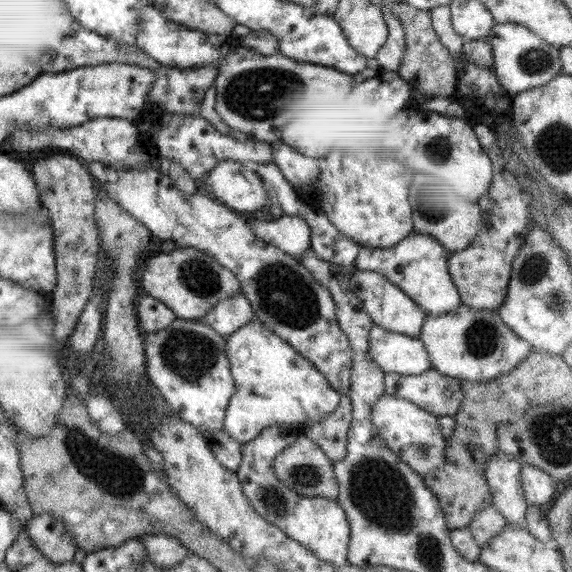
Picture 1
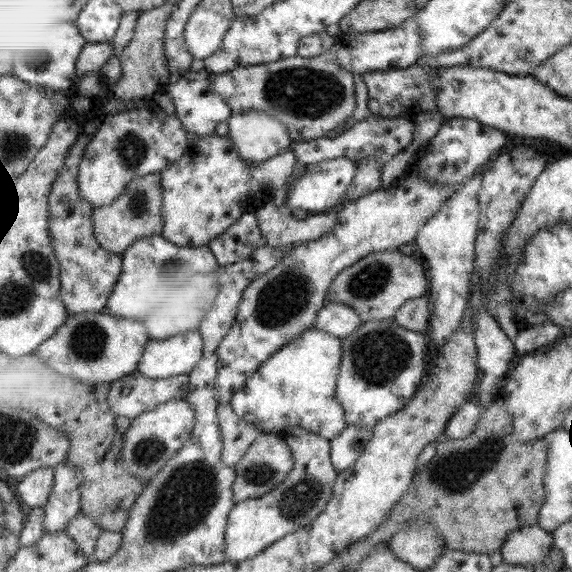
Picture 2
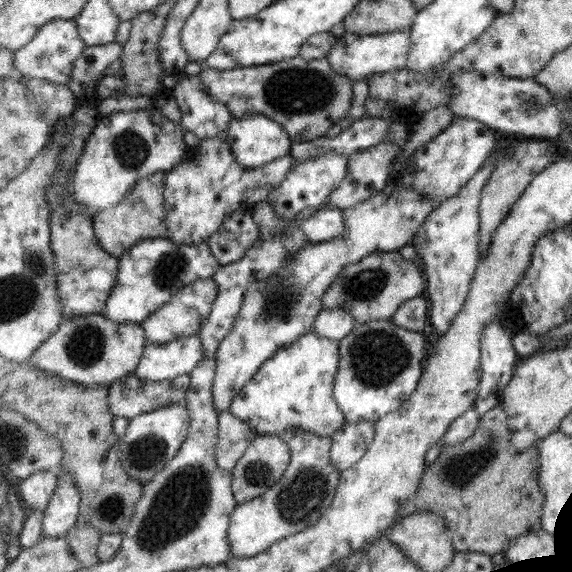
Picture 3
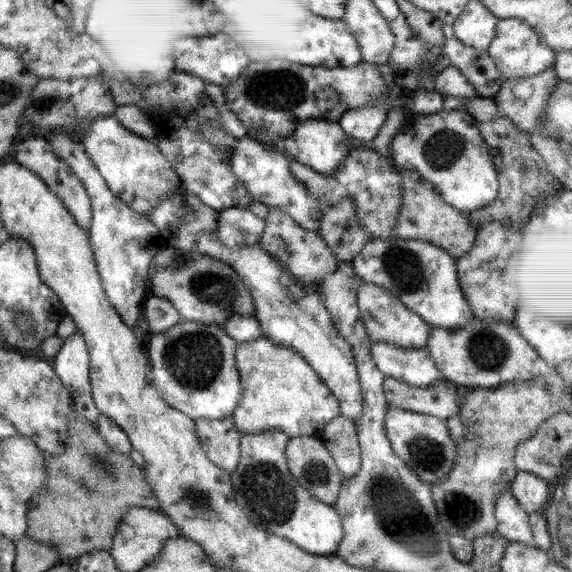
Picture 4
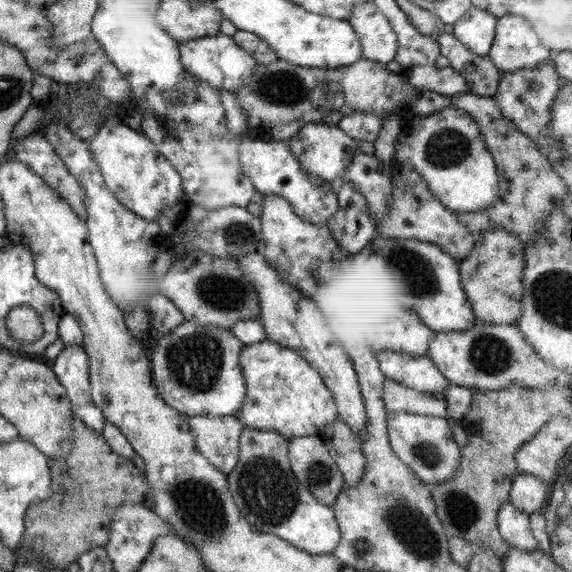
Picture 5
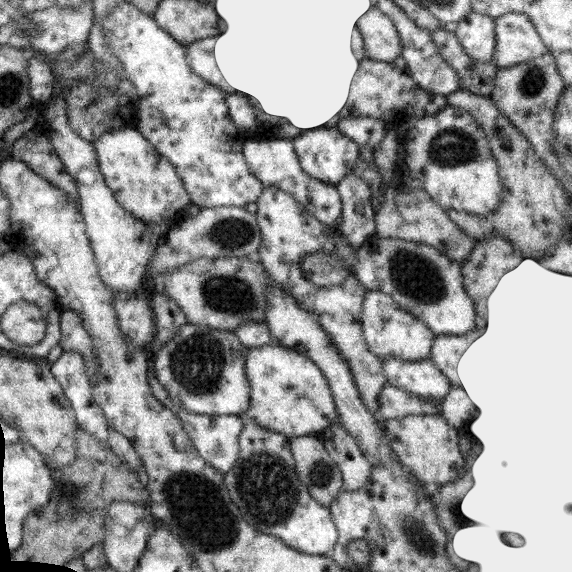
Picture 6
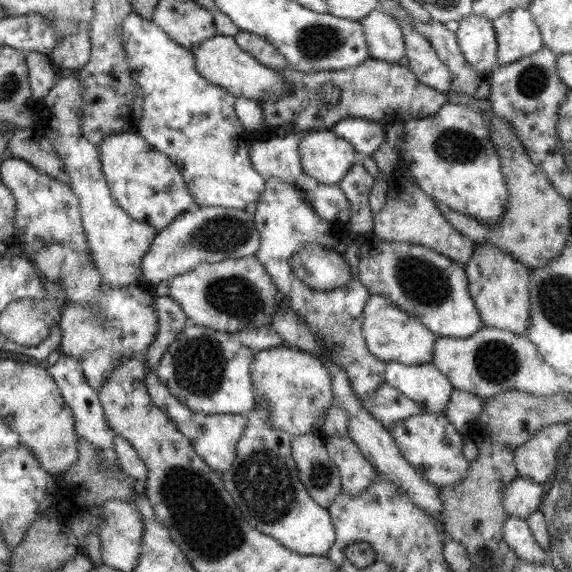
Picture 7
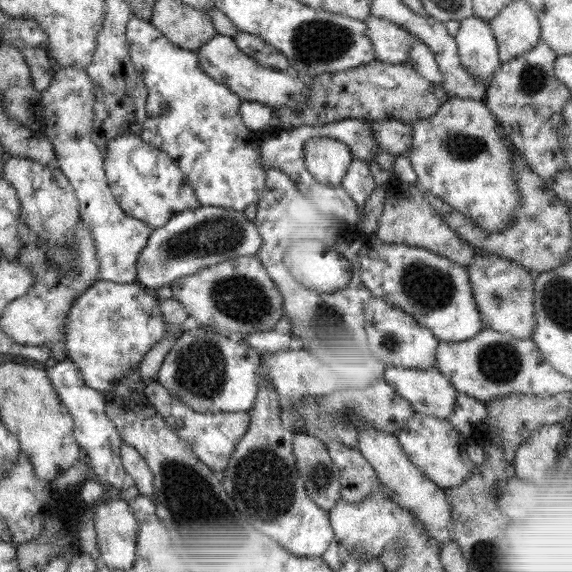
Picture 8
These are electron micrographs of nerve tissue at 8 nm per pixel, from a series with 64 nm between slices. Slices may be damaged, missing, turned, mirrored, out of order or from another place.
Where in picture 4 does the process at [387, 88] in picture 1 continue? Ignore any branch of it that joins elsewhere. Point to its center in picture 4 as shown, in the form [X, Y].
[363, 124]

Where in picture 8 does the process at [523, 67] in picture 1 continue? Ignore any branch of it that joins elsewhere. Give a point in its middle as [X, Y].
[516, 28]

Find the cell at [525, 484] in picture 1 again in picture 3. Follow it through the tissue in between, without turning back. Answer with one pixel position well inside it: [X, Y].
[37, 491]

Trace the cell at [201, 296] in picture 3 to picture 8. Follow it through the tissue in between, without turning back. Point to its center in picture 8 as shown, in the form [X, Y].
[395, 339]

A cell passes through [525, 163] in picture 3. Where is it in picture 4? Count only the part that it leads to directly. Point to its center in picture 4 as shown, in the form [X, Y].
[37, 155]

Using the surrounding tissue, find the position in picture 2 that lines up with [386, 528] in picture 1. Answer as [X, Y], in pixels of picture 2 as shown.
[185, 528]

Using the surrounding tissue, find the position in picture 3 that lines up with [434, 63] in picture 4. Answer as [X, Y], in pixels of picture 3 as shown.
[137, 63]

